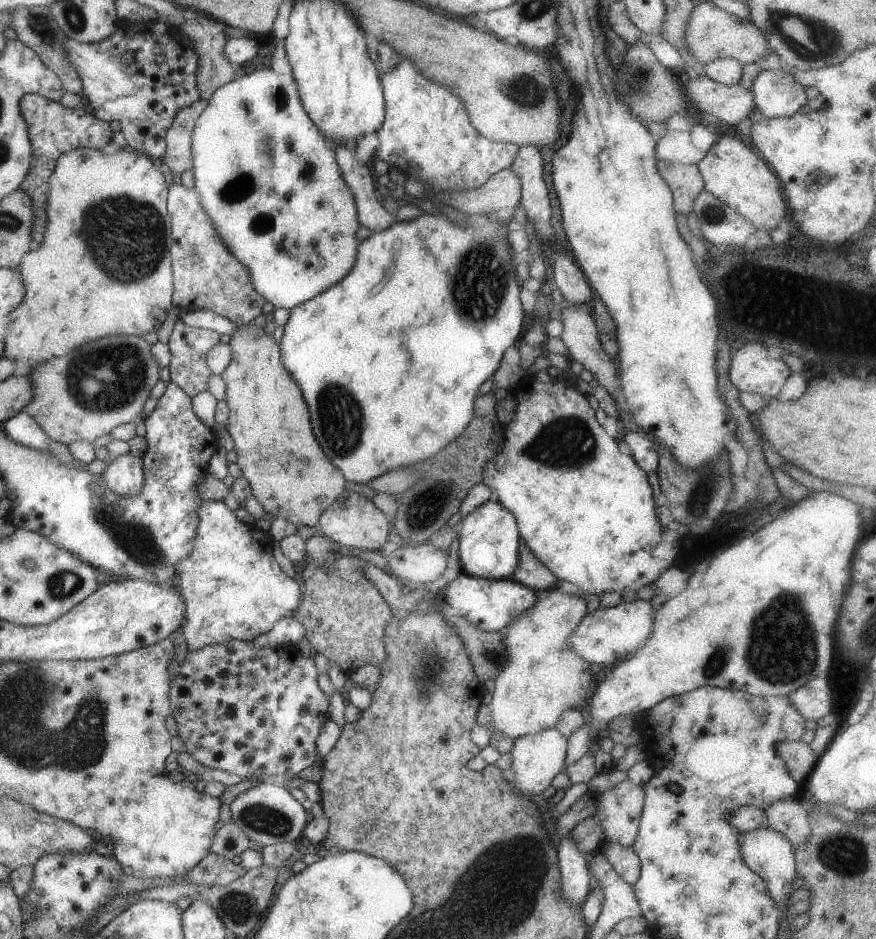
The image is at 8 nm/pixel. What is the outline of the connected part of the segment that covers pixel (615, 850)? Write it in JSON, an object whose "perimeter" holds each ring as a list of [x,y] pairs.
{"perimeter":[[[608,842],[603,846],[603,855],[628,884],[636,882],[641,872],[641,862],[633,847]]]}

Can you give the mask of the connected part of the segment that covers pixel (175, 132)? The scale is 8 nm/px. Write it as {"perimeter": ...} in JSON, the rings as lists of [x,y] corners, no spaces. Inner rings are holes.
{"perimeter":[[[201,98],[192,106],[179,110],[166,133],[166,154],[162,156],[161,162],[170,168],[177,179],[184,172],[193,170],[191,134],[206,105],[207,101]]]}

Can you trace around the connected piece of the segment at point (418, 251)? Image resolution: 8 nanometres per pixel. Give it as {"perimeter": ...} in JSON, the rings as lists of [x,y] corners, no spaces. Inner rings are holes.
{"perimeter":[[[423,212],[416,220],[396,221],[388,230],[373,232],[359,243],[356,264],[346,278],[342,278],[338,284],[330,286],[316,298],[290,309],[290,317],[284,325],[284,334],[280,342],[280,362],[282,366],[286,366],[286,370],[292,372],[296,382],[302,386],[304,398],[310,408],[314,434],[328,458],[334,462],[334,466],[344,474],[346,481],[368,484],[390,470],[408,469],[412,464],[424,462],[446,448],[470,426],[474,416],[475,399],[479,396],[478,388],[500,368],[506,349],[519,344],[518,338],[524,326],[527,307],[520,301],[520,280],[512,264],[516,257],[512,256],[508,237],[496,234],[504,228],[500,220],[501,215],[470,215],[460,226],[450,222],[441,212],[437,216],[428,216]]]}

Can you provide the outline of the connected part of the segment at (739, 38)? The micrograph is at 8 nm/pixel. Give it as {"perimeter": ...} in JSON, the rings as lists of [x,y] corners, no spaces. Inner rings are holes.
{"perimeter":[[[711,1],[695,5],[688,18],[684,42],[686,42],[688,52],[702,64],[708,64],[716,58],[733,58],[743,65],[752,64],[773,52],[768,46],[768,40],[764,34],[756,28],[751,20],[745,21],[738,16],[728,14],[726,10],[718,8]]]}

